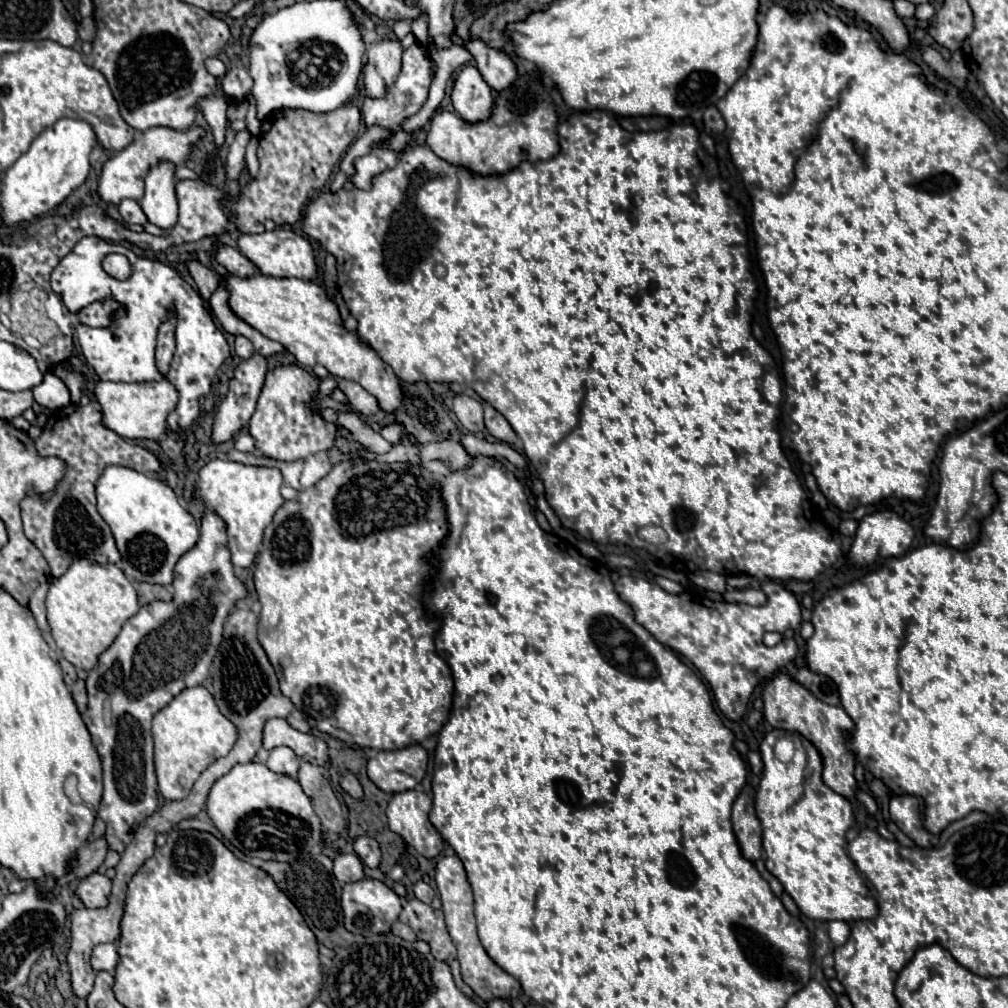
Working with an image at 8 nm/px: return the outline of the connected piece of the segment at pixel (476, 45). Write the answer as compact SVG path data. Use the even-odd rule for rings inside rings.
M453 32L451 42L457 44L457 46L463 46L465 50L471 52L471 56L473 56L473 60L477 64L477 70L481 72L483 80L493 90L501 92L517 78L515 62L513 62L513 58L507 52L501 52L497 48L487 46L481 38L467 38L467 40L463 40L455 32Z

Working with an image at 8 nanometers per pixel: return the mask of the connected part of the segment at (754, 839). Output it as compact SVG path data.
M745 788L741 796L733 804L733 832L739 842L741 854L749 862L757 862L761 858L761 826L753 810L753 796Z

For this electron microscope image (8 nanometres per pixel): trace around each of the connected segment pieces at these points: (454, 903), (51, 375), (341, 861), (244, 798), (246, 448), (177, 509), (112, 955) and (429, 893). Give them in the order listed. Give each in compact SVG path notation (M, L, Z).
M451 854L451 856L443 856L439 862L437 862L437 868L435 868L435 882L437 882L437 890L439 890L439 896L441 896L441 902L443 902L443 912L445 912L445 924L447 924L447 930L449 930L449 936L453 940L453 944L457 946L457 960L461 964L461 976L463 976L463 982L467 986L473 988L473 992L491 1002L495 998L501 998L501 1000L509 1000L509 998L517 998L519 992L521 992L521 984L509 976L505 970L501 970L485 952L485 948L481 946L479 938L477 938L477 930L475 930L475 914L473 914L473 892L471 892L471 886L467 882L467 876L465 876L465 868L461 864L461 860Z
M47 372L43 376L43 382L33 388L33 396L35 396L35 402L51 410L57 410L69 404L69 390L65 382L59 376L55 376L55 372Z
M339 854L335 856L335 866L333 866L333 874L341 884L349 884L349 882L359 882L365 878L365 870L361 860L355 854Z
M237 764L221 776L207 798L211 824L245 856L291 862L321 842L321 824L299 782L271 772L265 764Z
M239 432L239 434L235 436L235 448L241 450L241 452L253 452L253 450L255 450L253 438L251 438L247 432Z
M125 466L105 468L97 482L97 510L109 524L123 558L123 572L133 582L169 586L173 582L173 566L199 538L195 518L179 506L169 486Z
M97 944L93 948L93 954L91 954L91 966L95 970L115 970L119 962L119 956L117 956L117 946L115 944Z
M417 882L417 884L413 886L413 892L415 892L415 896L417 896L421 902L425 902L425 904L431 904L431 900L433 900L433 896L435 896L435 890L433 890L429 884L425 884L425 882Z

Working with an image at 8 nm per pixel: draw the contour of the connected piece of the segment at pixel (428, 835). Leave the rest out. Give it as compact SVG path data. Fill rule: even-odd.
M419 790L399 792L387 808L389 828L399 834L417 854L435 858L443 850L443 838L429 822L431 798Z

